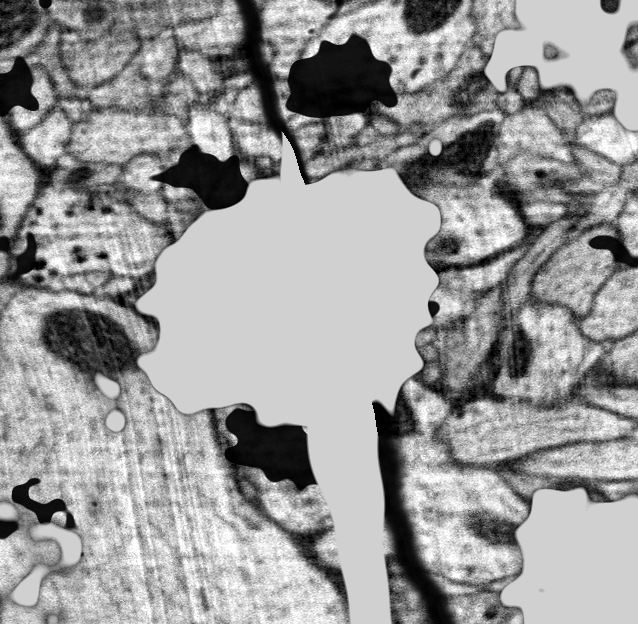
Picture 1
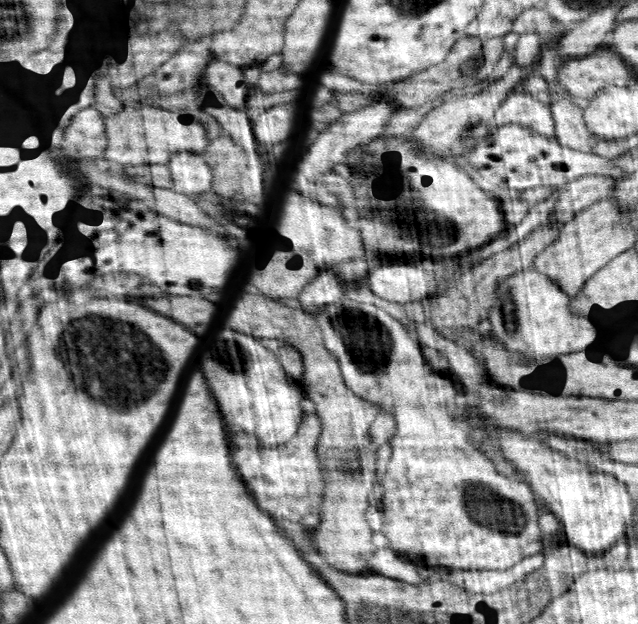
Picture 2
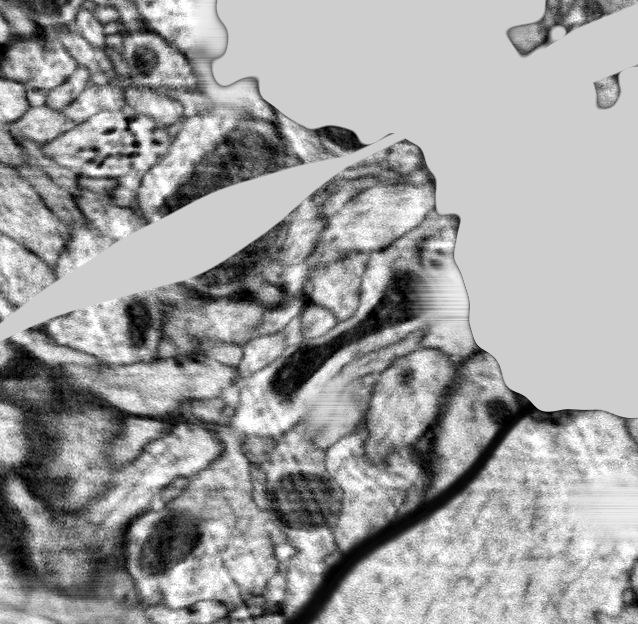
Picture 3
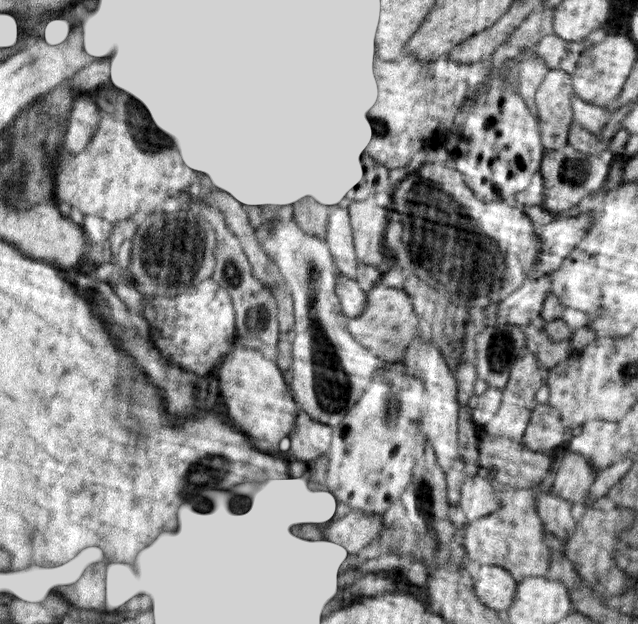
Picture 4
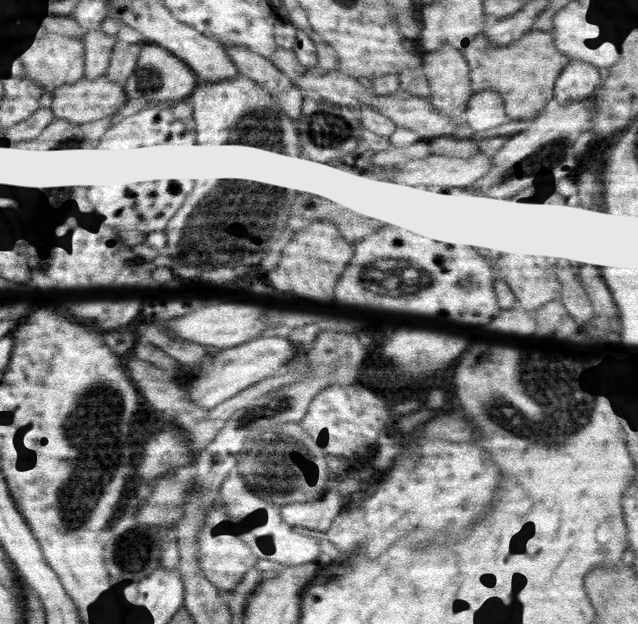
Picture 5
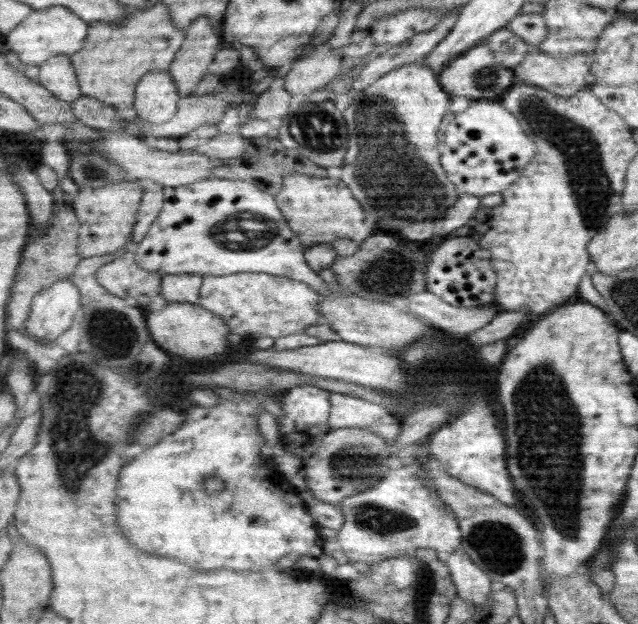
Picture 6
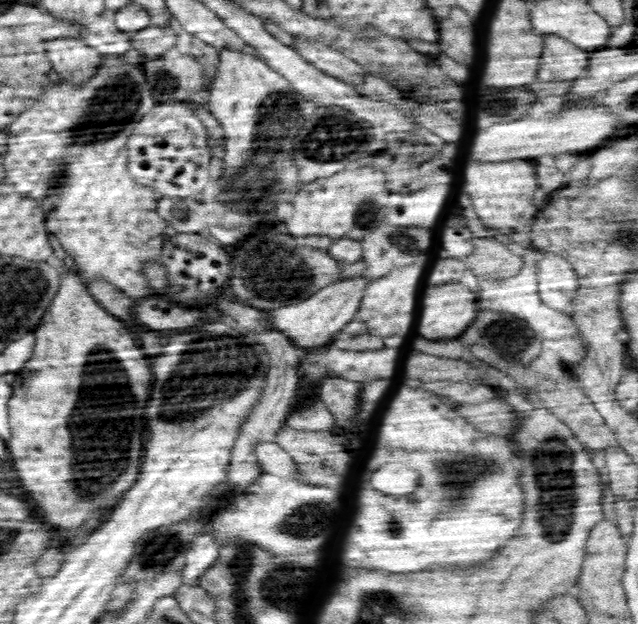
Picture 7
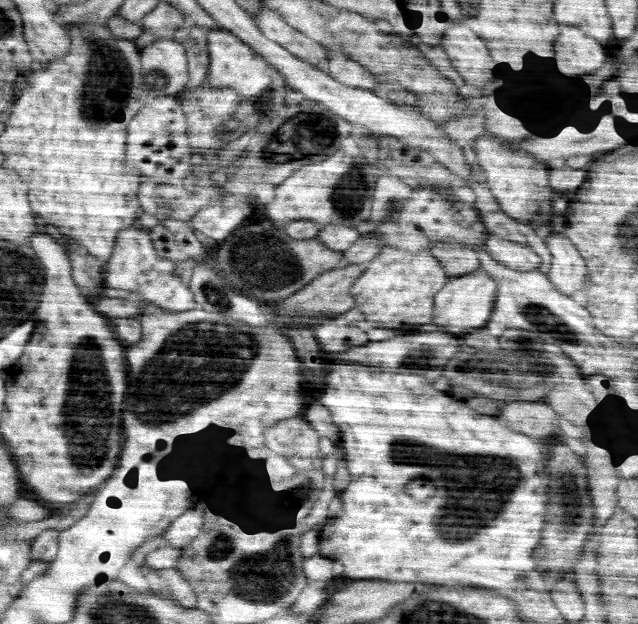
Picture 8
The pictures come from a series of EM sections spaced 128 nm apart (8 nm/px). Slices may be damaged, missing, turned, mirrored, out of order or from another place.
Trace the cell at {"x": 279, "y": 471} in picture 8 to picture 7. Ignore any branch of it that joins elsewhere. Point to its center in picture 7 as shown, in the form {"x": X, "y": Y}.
{"x": 275, "y": 462}

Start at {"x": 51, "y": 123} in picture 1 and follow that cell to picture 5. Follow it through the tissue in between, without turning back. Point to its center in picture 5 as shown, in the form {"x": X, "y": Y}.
{"x": 579, "y": 80}

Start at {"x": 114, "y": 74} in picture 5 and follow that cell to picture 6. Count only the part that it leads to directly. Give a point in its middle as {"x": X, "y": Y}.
{"x": 508, "y": 50}

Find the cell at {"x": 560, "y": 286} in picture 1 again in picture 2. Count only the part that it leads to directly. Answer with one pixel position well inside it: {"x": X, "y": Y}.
{"x": 599, "y": 234}

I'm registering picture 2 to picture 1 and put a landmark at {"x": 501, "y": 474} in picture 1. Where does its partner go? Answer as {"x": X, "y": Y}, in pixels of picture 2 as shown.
{"x": 507, "y": 462}

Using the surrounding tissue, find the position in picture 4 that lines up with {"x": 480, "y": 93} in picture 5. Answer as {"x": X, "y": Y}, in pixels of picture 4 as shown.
{"x": 515, "y": 498}

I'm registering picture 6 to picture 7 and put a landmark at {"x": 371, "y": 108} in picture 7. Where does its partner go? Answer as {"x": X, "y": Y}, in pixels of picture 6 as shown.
{"x": 287, "y": 103}

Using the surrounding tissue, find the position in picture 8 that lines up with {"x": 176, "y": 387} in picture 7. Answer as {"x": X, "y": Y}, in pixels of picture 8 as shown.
{"x": 159, "y": 383}

